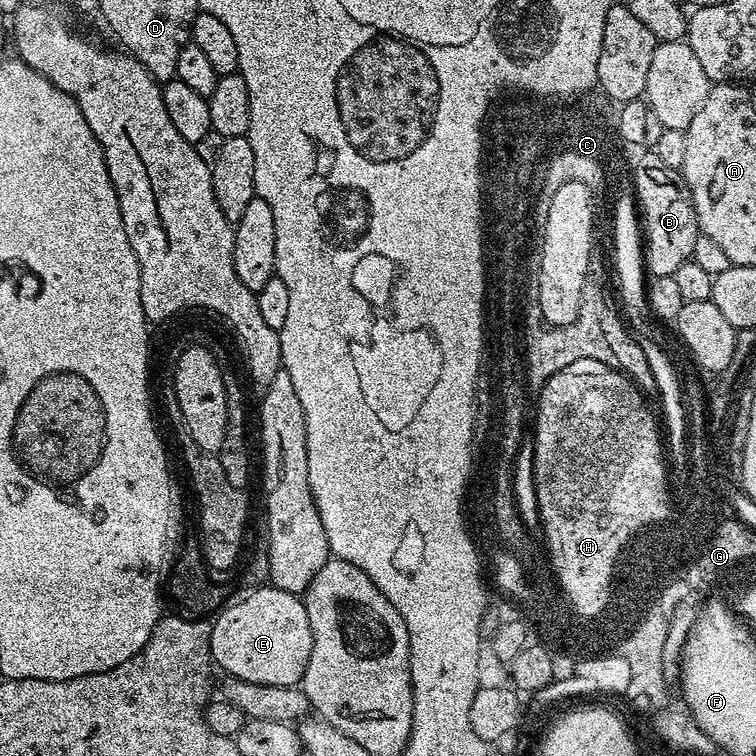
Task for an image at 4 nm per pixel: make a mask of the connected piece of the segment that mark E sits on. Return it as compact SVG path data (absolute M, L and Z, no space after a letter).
M256 586L251 591L249 596L242 597L237 604L232 602L221 608L215 619L211 621L212 636L208 640L208 645L212 651L215 667L218 666L222 671L228 672L224 674L229 677L255 684L299 685L304 678L306 662L310 662L310 646L312 645L310 618L306 618L306 606L303 599L297 593L271 586Z

